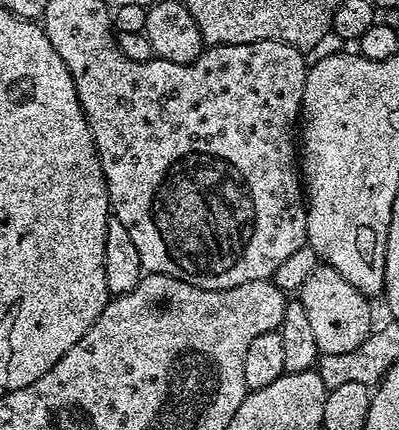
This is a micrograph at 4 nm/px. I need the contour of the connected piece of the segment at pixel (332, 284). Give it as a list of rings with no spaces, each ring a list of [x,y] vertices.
[[[327,264],[318,267],[307,277],[297,293],[298,300],[306,308],[310,316],[310,326],[318,352],[321,355],[347,353],[359,347],[372,330],[370,301],[366,294],[361,293],[353,284],[345,279],[334,268]]]

